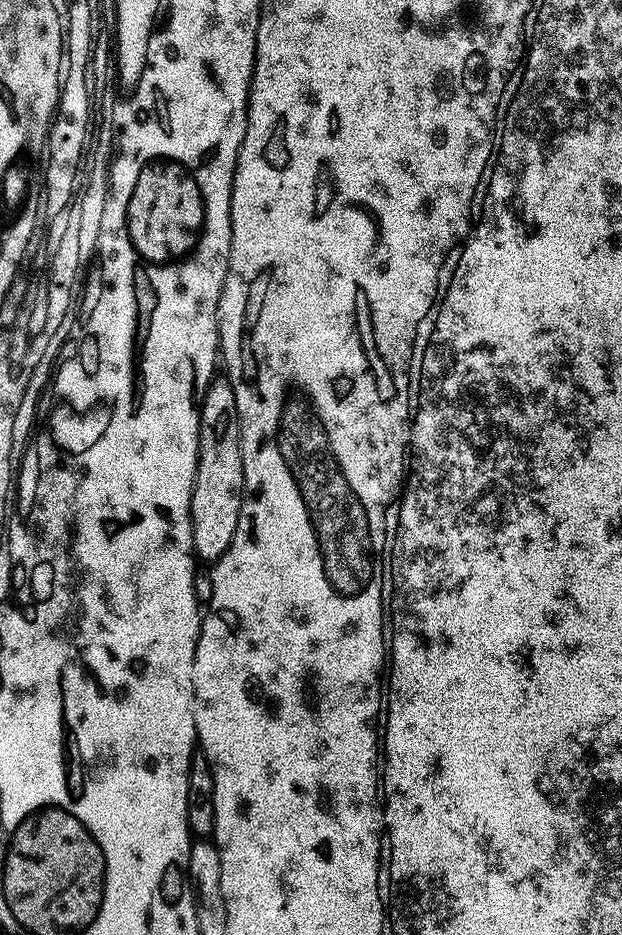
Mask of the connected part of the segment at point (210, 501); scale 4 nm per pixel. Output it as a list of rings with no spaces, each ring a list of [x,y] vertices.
[[[227,378],[213,379],[200,404],[200,461],[192,495],[192,533],[197,561],[214,566],[230,550],[244,505],[244,455],[240,441],[240,415],[234,386]]]

